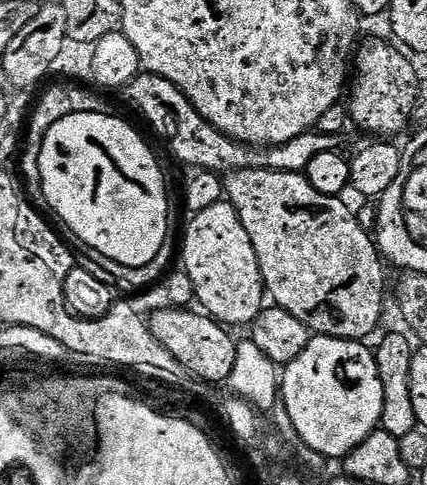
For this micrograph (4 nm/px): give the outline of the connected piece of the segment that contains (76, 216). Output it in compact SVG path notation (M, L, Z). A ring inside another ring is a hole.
M103 110L101 112L68 114L68 118L60 118L60 122L56 122L56 126L52 126L52 130L48 130L40 150L42 193L48 206L66 223L68 230L72 230L72 234L76 234L81 240L88 242L88 246L100 250L100 254L105 254L107 258L113 258L116 262L129 268L139 268L152 262L157 256L163 255L164 249L162 247L165 246L166 235L170 232L170 200L166 197L166 180L162 177L162 168L158 165L153 150L142 141L141 134L128 121L121 120L118 116L114 116L110 120L108 112Z

